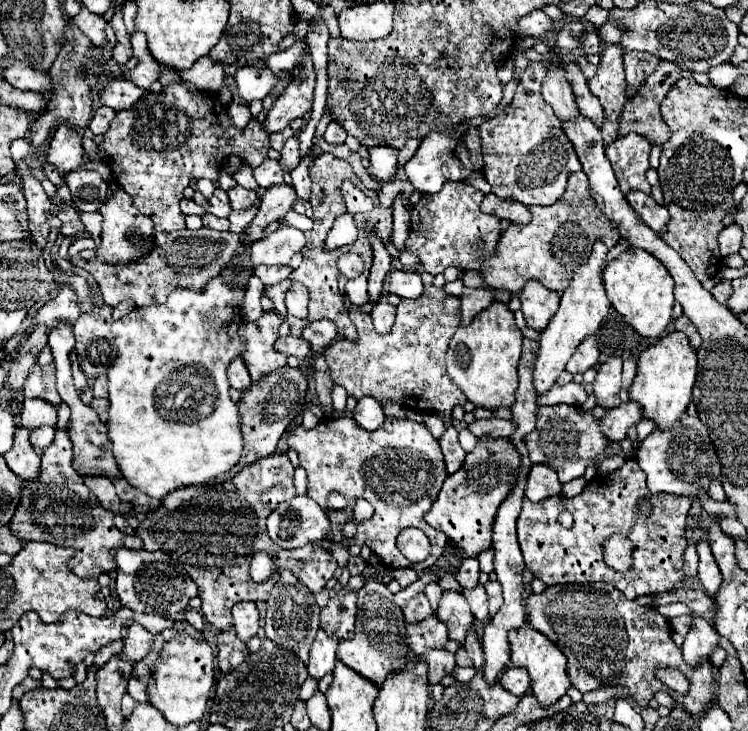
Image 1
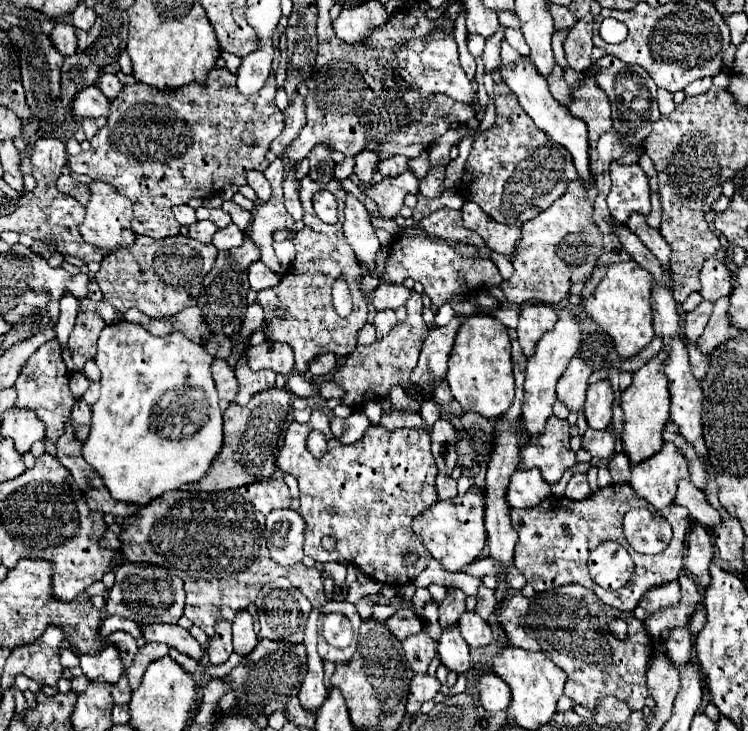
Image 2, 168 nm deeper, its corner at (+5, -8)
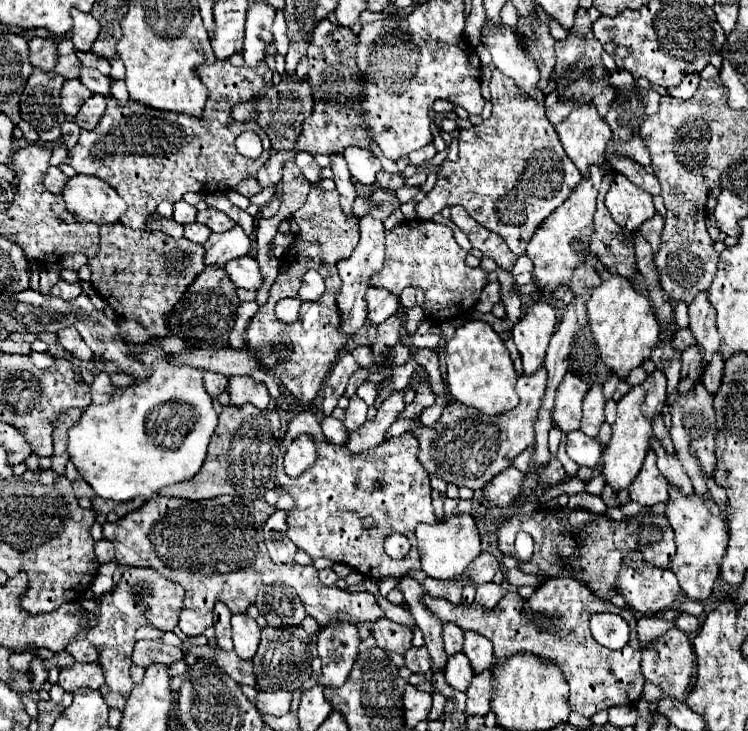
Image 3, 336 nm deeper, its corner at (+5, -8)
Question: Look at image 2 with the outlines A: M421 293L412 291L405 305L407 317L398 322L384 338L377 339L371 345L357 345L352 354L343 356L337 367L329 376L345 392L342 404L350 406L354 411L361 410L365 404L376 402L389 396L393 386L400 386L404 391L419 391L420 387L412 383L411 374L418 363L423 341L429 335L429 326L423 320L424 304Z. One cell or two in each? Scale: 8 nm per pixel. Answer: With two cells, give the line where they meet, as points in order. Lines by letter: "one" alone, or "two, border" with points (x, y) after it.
A: one

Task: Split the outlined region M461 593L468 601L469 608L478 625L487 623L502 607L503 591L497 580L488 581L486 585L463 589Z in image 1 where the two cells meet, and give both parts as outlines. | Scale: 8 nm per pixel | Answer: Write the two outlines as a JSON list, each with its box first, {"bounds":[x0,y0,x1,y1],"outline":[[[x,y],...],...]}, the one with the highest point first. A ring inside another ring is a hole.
[{"bounds":[484,580,503,616],"outline":[[[492,580],[492,582],[488,581],[486,585],[484,585],[484,588],[488,595],[489,614],[493,616],[500,610],[500,607],[502,607],[503,591],[497,580]]]},{"bounds":[461,585,492,625],"outline":[[[477,585],[474,588],[463,589],[461,592],[464,599],[468,601],[469,608],[478,625],[487,623],[492,615],[489,614],[488,595],[485,592],[484,585]]]}]

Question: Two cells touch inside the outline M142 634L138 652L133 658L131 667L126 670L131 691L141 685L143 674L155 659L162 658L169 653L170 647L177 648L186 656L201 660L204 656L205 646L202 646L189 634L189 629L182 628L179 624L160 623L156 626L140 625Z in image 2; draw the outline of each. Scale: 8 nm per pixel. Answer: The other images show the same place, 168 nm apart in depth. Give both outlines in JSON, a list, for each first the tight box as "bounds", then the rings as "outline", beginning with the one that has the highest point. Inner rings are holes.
[{"bounds":[140,623,205,660],"outline":[[[160,623],[156,626],[140,625],[143,642],[156,641],[177,648],[186,656],[201,660],[204,656],[205,646],[202,646],[189,634],[189,629],[182,628],[179,624]]]},{"bounds":[126,642,170,691],"outline":[[[141,642],[139,644],[138,652],[133,658],[131,667],[126,670],[128,682],[130,684],[131,691],[134,691],[139,685],[141,685],[143,674],[155,659],[162,658],[169,653],[170,646],[167,644],[152,642]]]}]

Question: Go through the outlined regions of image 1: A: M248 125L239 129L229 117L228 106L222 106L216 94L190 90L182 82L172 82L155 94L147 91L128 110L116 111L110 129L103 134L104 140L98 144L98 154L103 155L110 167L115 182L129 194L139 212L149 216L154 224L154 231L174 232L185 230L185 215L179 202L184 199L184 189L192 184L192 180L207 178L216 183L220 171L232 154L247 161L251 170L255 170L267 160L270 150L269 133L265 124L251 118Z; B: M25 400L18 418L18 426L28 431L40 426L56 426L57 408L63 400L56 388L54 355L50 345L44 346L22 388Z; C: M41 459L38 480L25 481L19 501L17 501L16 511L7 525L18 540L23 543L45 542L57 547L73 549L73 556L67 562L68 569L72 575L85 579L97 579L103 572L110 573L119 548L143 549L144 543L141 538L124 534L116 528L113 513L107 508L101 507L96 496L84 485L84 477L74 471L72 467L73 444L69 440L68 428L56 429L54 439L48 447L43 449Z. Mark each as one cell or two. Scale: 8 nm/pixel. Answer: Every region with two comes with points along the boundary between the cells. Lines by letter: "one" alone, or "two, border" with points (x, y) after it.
A: one
B: two, border (26, 398), (40, 397), (56, 408)
C: one

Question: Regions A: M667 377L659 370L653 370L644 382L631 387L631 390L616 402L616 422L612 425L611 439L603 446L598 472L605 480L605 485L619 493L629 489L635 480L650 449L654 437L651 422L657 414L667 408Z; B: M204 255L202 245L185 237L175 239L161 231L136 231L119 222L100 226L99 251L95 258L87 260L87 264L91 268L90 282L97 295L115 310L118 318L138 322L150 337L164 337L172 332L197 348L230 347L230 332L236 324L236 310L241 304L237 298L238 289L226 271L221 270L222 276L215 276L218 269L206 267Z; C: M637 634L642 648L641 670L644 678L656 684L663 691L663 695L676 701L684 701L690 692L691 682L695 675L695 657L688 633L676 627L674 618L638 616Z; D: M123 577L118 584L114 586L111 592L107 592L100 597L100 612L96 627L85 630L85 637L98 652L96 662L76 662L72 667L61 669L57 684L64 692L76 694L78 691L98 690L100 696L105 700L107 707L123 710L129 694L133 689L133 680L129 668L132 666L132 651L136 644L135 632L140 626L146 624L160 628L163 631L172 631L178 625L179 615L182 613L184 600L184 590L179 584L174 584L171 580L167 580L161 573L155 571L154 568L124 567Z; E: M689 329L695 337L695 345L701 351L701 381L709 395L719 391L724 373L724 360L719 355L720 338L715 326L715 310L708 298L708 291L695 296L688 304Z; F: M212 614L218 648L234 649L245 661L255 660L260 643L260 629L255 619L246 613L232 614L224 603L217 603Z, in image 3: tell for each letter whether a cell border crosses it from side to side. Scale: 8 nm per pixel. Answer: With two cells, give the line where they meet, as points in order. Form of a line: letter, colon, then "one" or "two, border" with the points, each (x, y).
A: one
B: two, border (206, 267), (186, 288), (164, 318), (164, 324), (169, 331)
C: two, border (675, 627), (671, 627), (657, 637), (654, 637), (642, 649)
D: two, border (96, 662), (103, 674), (103, 683), (98, 690)
E: two, border (718, 351), (711, 357), (707, 367), (701, 374)
F: two, border (234, 614), (230, 618), (231, 641), (234, 648)

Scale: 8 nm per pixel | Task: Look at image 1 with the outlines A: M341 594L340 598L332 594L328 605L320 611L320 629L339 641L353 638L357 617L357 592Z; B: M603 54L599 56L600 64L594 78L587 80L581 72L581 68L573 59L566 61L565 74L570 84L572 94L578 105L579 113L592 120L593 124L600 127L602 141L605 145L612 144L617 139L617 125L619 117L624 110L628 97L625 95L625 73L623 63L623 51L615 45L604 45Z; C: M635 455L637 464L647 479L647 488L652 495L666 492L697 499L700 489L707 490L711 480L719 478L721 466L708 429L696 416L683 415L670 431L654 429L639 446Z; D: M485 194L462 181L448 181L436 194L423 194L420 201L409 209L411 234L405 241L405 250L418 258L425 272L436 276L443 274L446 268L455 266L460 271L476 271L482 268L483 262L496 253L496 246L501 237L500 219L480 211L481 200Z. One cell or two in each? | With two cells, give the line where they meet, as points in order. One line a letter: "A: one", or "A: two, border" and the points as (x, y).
A: one
B: two, border (587, 80), (587, 86), (599, 100), (602, 107), (602, 123), (598, 126)
C: one
D: one

